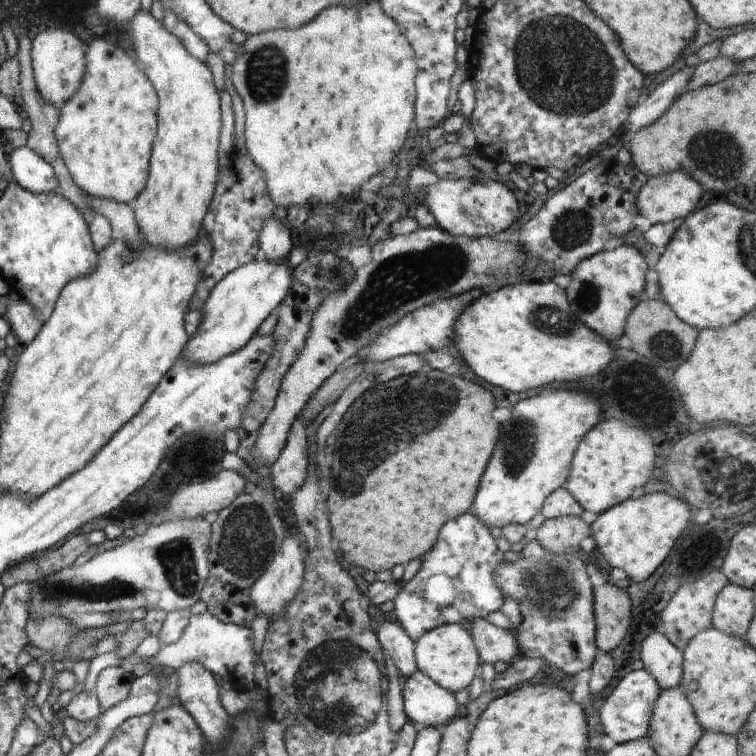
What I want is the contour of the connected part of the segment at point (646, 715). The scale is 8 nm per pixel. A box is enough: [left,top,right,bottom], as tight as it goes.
[600,669,660,745]

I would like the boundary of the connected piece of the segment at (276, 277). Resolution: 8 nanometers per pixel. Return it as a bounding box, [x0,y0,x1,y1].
[182,257,293,364]

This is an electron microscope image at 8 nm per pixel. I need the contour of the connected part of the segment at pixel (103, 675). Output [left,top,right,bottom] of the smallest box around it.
[94,666,133,713]

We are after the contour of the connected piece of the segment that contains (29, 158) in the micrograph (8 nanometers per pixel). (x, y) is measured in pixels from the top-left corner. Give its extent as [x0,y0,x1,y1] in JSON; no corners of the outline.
[6,144,59,194]

